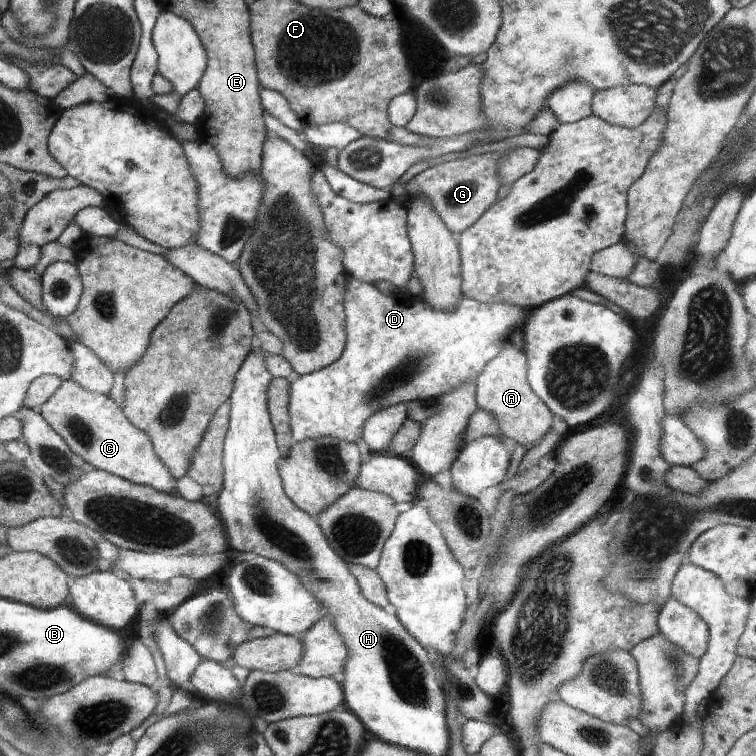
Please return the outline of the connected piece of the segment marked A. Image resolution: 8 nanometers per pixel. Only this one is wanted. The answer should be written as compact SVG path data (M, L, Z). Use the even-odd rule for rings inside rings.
M511 342L504 344L502 352L488 362L476 378L476 404L478 408L496 416L500 432L505 438L512 438L526 448L532 448L553 426L552 412L529 386L526 356L514 348Z

